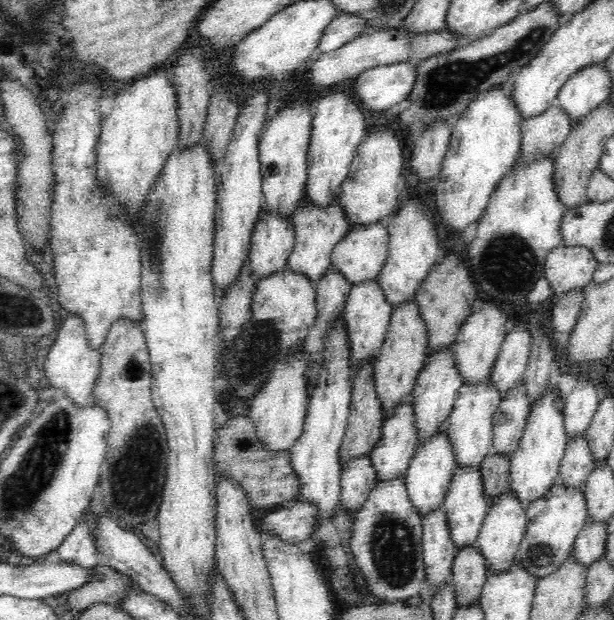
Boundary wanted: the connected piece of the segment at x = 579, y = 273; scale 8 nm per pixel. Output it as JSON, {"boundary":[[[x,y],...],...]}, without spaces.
{"boundary":[[[564,240],[548,251],[543,275],[553,292],[553,299],[574,287],[588,286],[598,259],[586,245],[566,245]]]}

